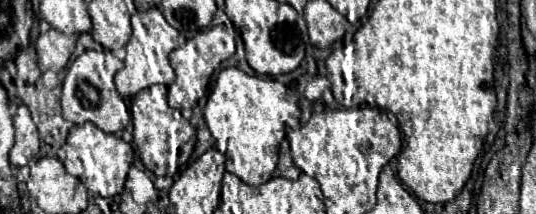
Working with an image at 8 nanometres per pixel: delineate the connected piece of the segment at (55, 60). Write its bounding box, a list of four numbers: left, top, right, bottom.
[35,28,75,72]

